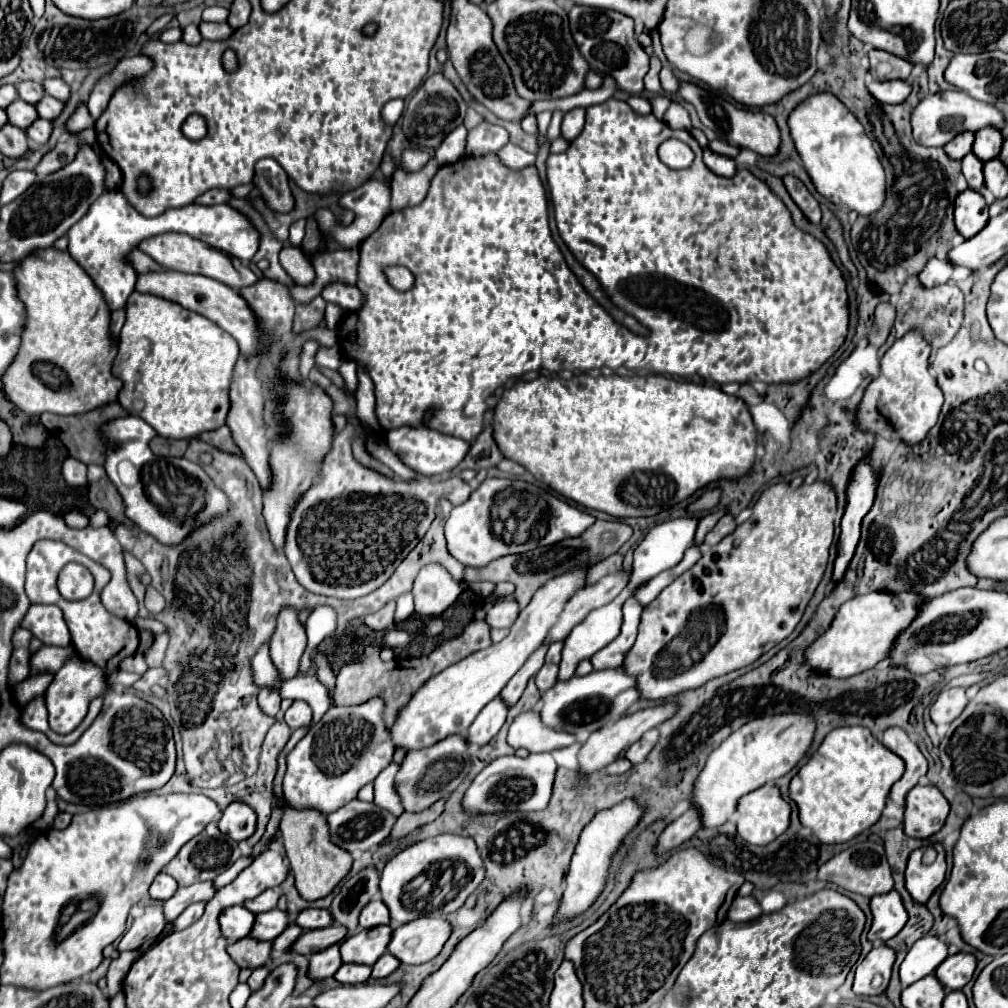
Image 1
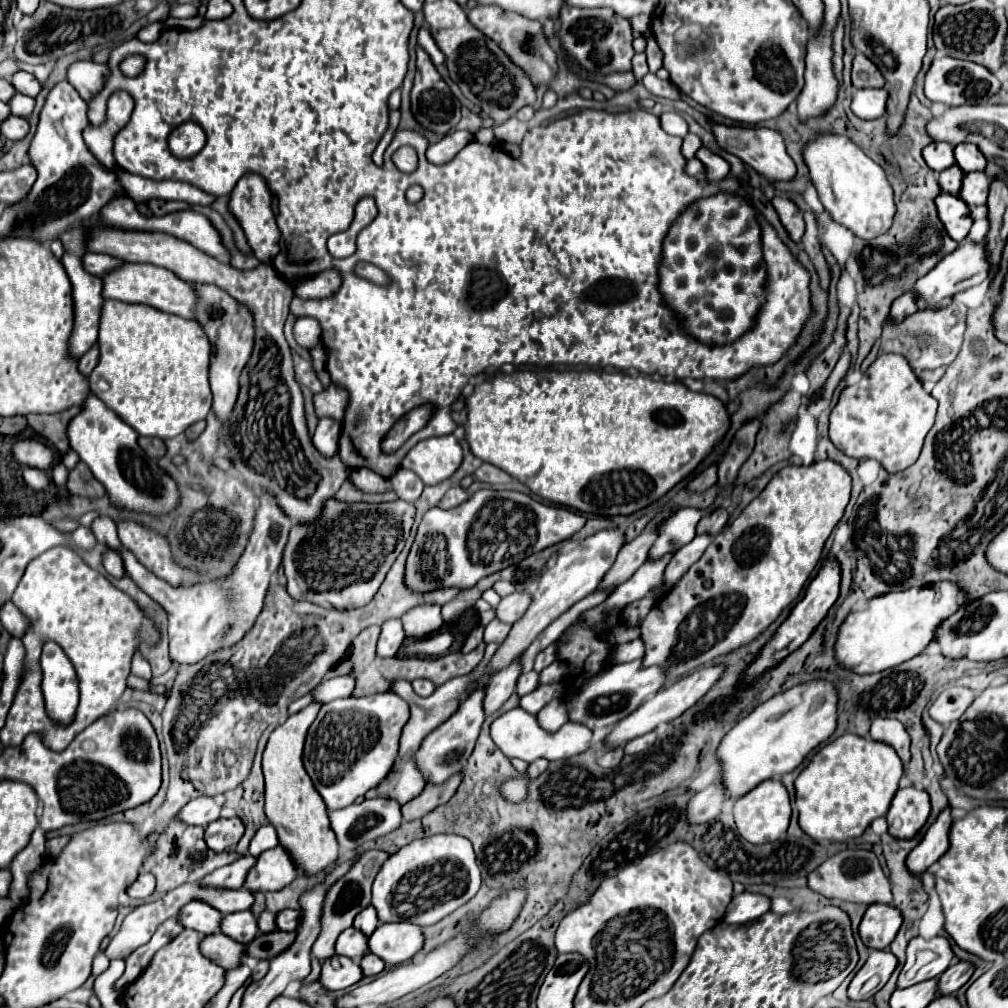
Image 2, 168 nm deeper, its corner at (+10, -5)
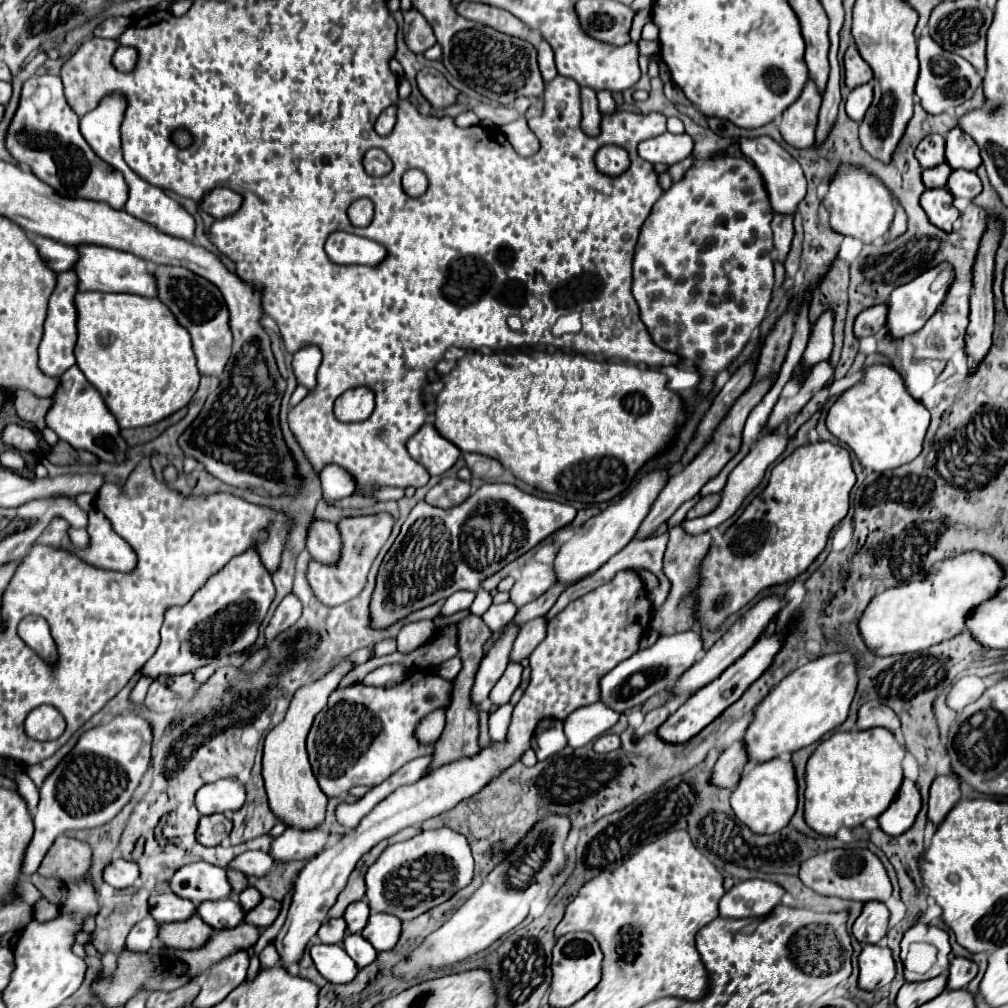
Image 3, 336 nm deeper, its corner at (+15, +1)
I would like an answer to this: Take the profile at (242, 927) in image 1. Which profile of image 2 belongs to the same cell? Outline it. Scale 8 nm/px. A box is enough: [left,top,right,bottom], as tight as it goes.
[178,902,222,936]

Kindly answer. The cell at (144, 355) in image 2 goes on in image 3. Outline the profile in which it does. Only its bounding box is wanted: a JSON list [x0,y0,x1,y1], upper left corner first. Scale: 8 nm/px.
[75,292,199,428]

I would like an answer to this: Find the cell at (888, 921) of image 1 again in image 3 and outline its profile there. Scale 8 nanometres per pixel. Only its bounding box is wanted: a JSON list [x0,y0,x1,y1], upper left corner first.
[853,902,889,944]

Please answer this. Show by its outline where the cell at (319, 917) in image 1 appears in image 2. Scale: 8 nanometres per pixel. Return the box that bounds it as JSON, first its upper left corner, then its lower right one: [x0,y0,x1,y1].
[276,910,302,930]

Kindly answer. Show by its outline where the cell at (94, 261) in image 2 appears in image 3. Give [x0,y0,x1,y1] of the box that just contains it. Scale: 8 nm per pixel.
[33,236,77,272]

